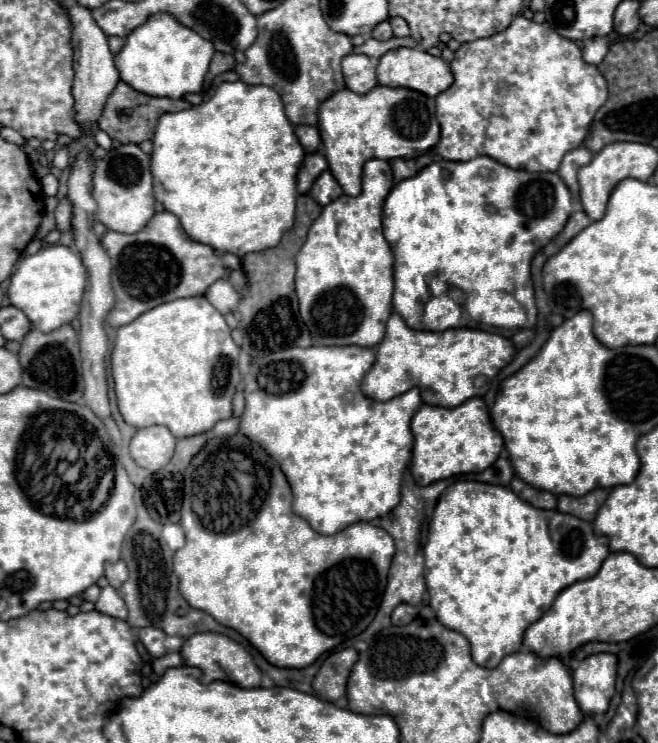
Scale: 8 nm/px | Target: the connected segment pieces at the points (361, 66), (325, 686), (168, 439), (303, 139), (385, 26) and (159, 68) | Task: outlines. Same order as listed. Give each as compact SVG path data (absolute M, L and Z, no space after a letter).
M348 55L342 59L342 73L346 79L346 87L354 93L368 93L378 85L376 79L376 59L368 55Z
M352 647L330 653L312 681L314 693L322 699L328 699L330 703L338 701L346 693L346 681L356 659L358 653Z
M162 425L138 429L130 441L132 459L150 473L160 471L172 459L176 437Z
M296 125L294 131L296 131L302 147L306 149L306 153L314 153L320 147L320 135L318 135L316 127L312 127L312 125Z
M388 21L378 23L378 25L374 27L374 31L372 31L372 37L374 37L374 39L392 39L394 33L392 33L390 23L388 23Z
M158 13L158 15L148 17L146 23L142 23L140 27L136 27L126 37L124 47L120 49L120 53L114 59L116 59L116 69L120 73L120 79L124 83L128 83L130 87L136 87L136 91L144 91L146 95L156 95L156 97L180 99L186 93L198 93L202 89L212 55L214 55L214 47L212 47L210 41L202 39L192 29L180 25L172 15Z

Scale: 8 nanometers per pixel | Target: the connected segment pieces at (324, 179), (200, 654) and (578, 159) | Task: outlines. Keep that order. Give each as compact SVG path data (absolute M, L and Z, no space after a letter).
M326 169L312 185L310 195L318 201L318 203L330 203L332 199L338 199L342 195L342 187L336 183L336 179L332 177L332 173Z
M194 633L190 635L184 645L182 645L182 651L180 651L182 659L186 665L192 665L192 667L198 667L202 671L202 681L204 683L210 683L210 681L230 681L230 683L236 683L240 685L240 679L242 679L242 685L240 687L246 687L246 689L252 689L252 687L258 687L260 685L260 669L254 665L252 657L246 653L246 649L228 639L226 635L218 635L218 633Z
M578 147L578 149L564 155L560 169L558 169L558 175L564 179L566 187L570 189L572 197L576 197L576 199L580 195L578 193L580 185L576 183L576 171L580 171L580 167L584 167L584 163L588 163L588 159L592 159L592 153L586 147Z

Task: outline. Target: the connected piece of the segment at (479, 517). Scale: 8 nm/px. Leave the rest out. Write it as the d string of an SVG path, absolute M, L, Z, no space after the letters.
M456 481L440 495L436 511L432 515L430 529L428 529L428 543L424 545L424 557L426 557L424 577L426 577L428 595L430 595L430 607L436 613L436 619L440 619L440 623L444 623L444 627L452 627L452 631L460 631L470 641L472 659L476 659L476 663L480 663L480 667L496 667L502 661L502 657L520 649L522 635L524 635L526 627L530 623L538 621L552 607L556 595L562 589L570 587L572 583L584 581L584 579L590 579L592 575L596 575L596 571L600 569L600 565L608 557L608 553L610 553L608 541L604 537L596 537L592 531L592 525L588 521L582 521L574 515L566 515L560 511L536 509L536 507L524 503L518 495L514 495L510 489L506 489L502 485L488 485L488 483L476 483L476 481Z

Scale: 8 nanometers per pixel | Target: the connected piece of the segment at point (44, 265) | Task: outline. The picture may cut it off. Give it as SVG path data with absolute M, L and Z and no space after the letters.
M48 245L34 255L26 255L14 269L8 287L10 305L28 315L30 323L40 331L54 331L70 323L78 311L86 285L86 271L82 259L64 245Z

